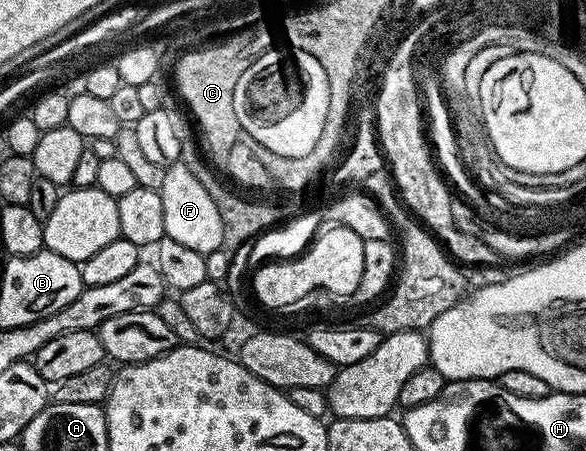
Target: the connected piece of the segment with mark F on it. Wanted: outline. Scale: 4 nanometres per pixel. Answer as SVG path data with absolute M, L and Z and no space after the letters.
M182 162L174 163L164 173L164 180L158 192L162 201L164 214L164 233L174 241L179 241L189 249L198 249L198 253L209 255L214 249L225 246L224 226L218 213L218 205L214 205L214 197L206 193L202 181L194 177L194 173Z

